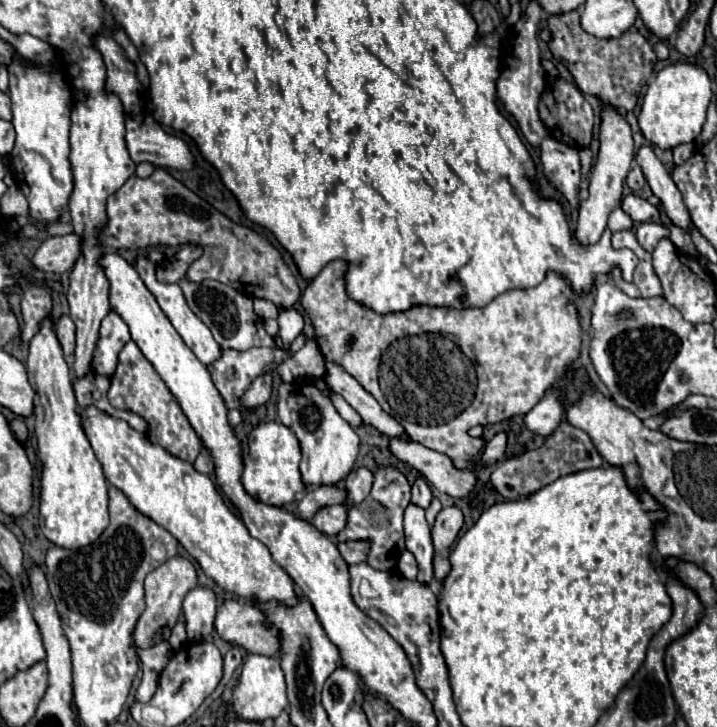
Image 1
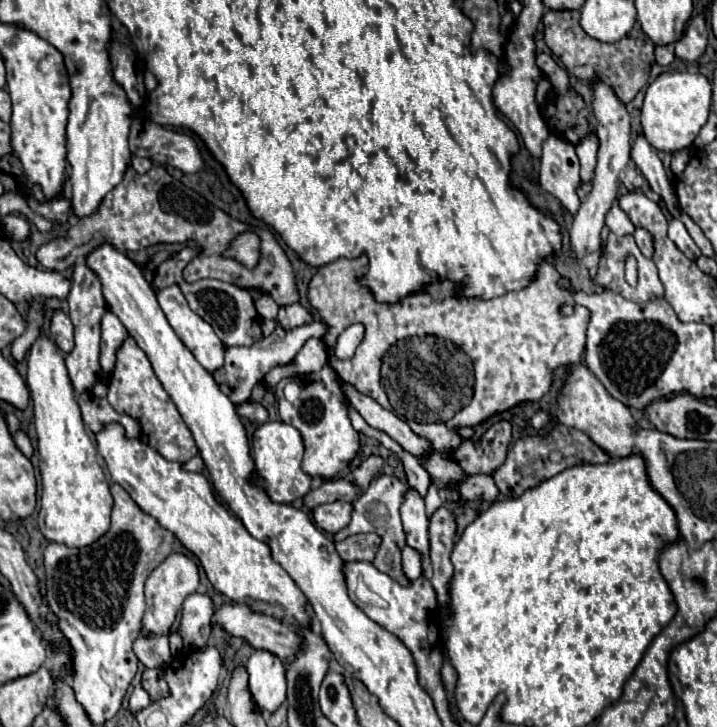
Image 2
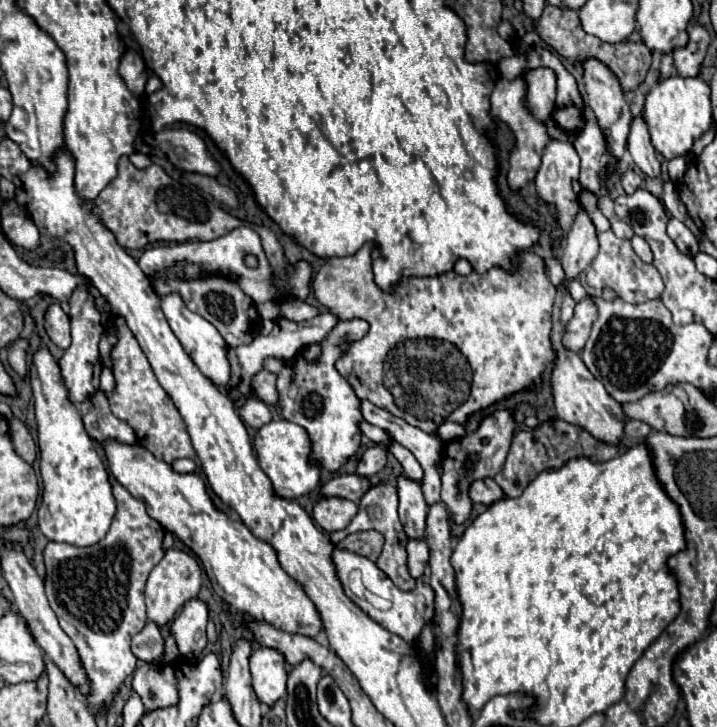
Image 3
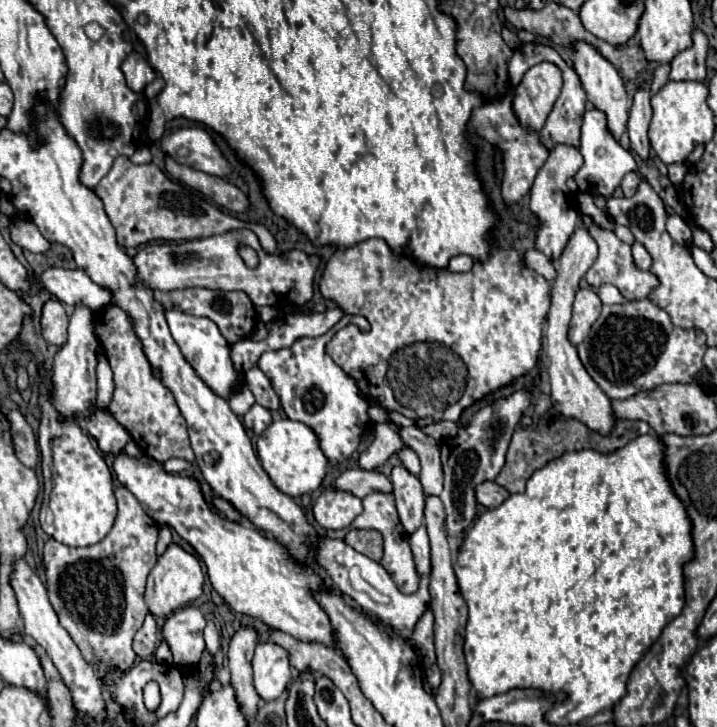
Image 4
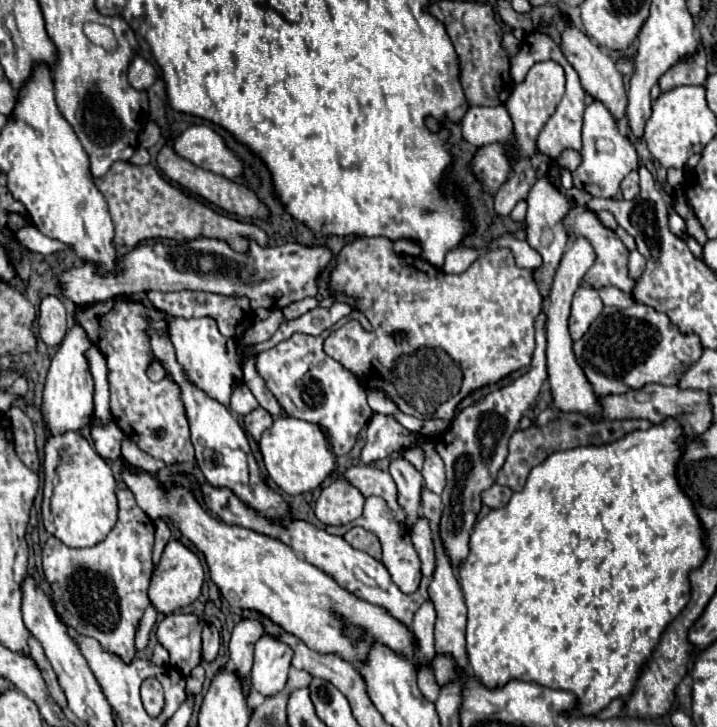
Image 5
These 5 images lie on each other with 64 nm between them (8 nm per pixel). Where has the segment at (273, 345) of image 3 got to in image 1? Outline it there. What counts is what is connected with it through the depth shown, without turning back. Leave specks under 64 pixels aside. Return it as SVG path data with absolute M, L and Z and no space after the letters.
M300 334L292 348L286 350L286 348L252 348L252 350L246 350L246 352L238 352L238 350L224 350L222 356L218 360L214 360L210 366L208 366L208 372L212 376L212 382L214 386L218 388L220 396L224 398L226 402L226 408L228 410L234 410L234 408L240 408L240 396L242 392L250 386L250 382L260 374L260 372L266 372L266 370L272 370L272 366L276 362L282 362L286 358L290 358L296 350L300 350L306 342L306 336Z

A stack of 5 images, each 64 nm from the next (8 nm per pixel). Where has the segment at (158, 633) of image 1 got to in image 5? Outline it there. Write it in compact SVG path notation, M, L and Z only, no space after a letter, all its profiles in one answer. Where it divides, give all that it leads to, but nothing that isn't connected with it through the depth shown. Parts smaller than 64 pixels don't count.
M170 540L166 544L166 550L160 558L158 568L152 572L148 598L150 598L152 606L156 608L156 612L168 616L168 614L176 612L178 608L184 608L184 606L192 604L200 596L202 584L204 584L204 570L202 570L200 558L194 552L190 552L182 542Z

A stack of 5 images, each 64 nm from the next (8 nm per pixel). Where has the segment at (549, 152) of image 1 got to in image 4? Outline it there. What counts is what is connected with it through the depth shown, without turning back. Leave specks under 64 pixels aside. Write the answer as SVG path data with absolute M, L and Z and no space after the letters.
M556 144L556 146L550 148L548 160L540 168L540 172L538 172L536 180L534 180L534 186L530 190L530 208L542 220L540 230L538 230L536 248L540 252L544 252L552 260L556 260L562 254L570 234L574 232L574 228L576 228L576 224L580 220L576 200L574 200L572 192L566 186L566 180L572 178L580 170L580 166L582 166L582 156L580 156L578 148L566 146L566 144Z

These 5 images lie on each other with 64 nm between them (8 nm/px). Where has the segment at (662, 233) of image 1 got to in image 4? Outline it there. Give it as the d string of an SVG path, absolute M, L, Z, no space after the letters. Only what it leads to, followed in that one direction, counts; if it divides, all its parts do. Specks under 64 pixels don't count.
M634 242L634 244L632 244L632 256L634 256L638 268L648 270L648 268L652 266L652 256L650 256L650 252L648 252L640 242Z

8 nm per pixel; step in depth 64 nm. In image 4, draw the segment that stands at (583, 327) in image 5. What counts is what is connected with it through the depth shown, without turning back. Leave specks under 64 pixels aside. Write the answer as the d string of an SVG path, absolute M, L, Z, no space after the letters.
M592 288L578 290L568 330L568 340L574 346L578 346L588 336L592 324L600 316L600 308L602 308L602 302L600 302L600 298L596 296L596 292Z

